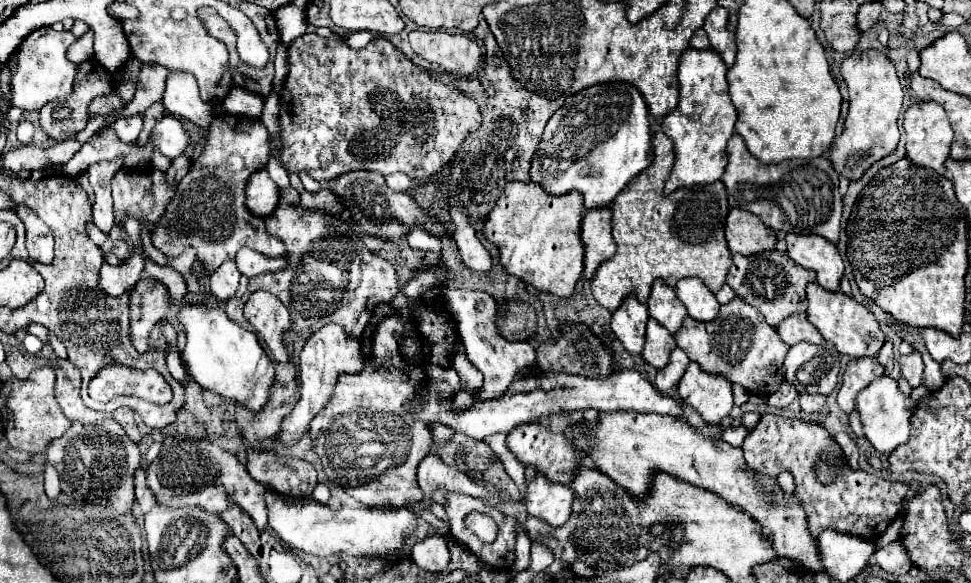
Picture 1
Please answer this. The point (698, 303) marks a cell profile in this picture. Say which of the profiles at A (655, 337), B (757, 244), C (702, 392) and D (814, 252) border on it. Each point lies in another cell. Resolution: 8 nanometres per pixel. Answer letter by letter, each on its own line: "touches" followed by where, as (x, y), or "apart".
A: apart
B: apart
C: apart
D: apart

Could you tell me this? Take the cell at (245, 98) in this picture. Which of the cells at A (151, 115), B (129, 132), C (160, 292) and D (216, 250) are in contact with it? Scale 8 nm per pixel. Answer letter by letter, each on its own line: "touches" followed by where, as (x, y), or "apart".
A: apart
B: apart
C: apart
D: touches (242, 115)

